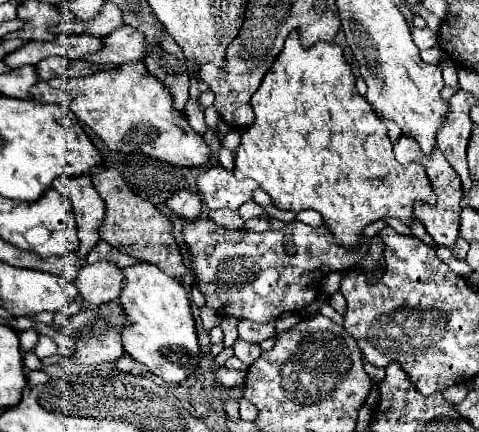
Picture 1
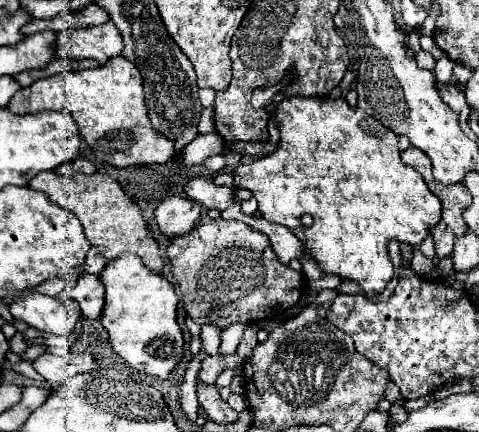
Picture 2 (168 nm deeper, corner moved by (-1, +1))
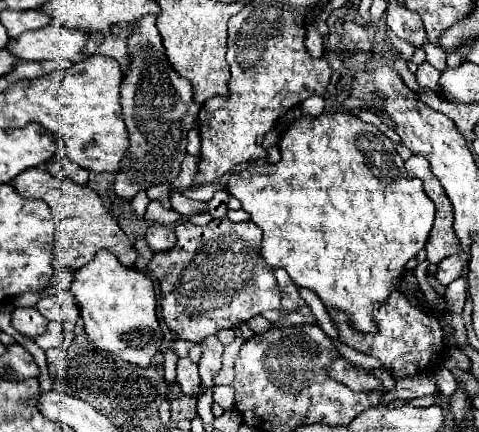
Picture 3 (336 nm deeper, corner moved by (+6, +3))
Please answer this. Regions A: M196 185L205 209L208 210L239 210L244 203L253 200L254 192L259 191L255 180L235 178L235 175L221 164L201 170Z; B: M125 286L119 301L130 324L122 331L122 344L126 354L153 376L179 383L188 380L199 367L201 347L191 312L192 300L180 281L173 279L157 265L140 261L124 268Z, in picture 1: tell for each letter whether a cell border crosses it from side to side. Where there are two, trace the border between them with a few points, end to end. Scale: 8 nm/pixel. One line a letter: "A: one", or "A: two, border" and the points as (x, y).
A: one
B: one

